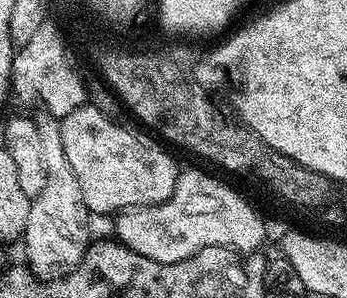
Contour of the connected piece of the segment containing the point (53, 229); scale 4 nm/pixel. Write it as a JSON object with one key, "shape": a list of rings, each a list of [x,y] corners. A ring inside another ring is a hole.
{"shape":[[[48,113],[37,115],[40,132],[40,156],[44,156],[44,188],[40,196],[30,203],[28,224],[24,228],[21,241],[26,242],[25,265],[42,280],[54,280],[80,264],[92,241],[90,221],[92,215],[84,204],[84,192],[76,181],[76,172],[64,156],[64,144],[60,141],[60,121]]]}

